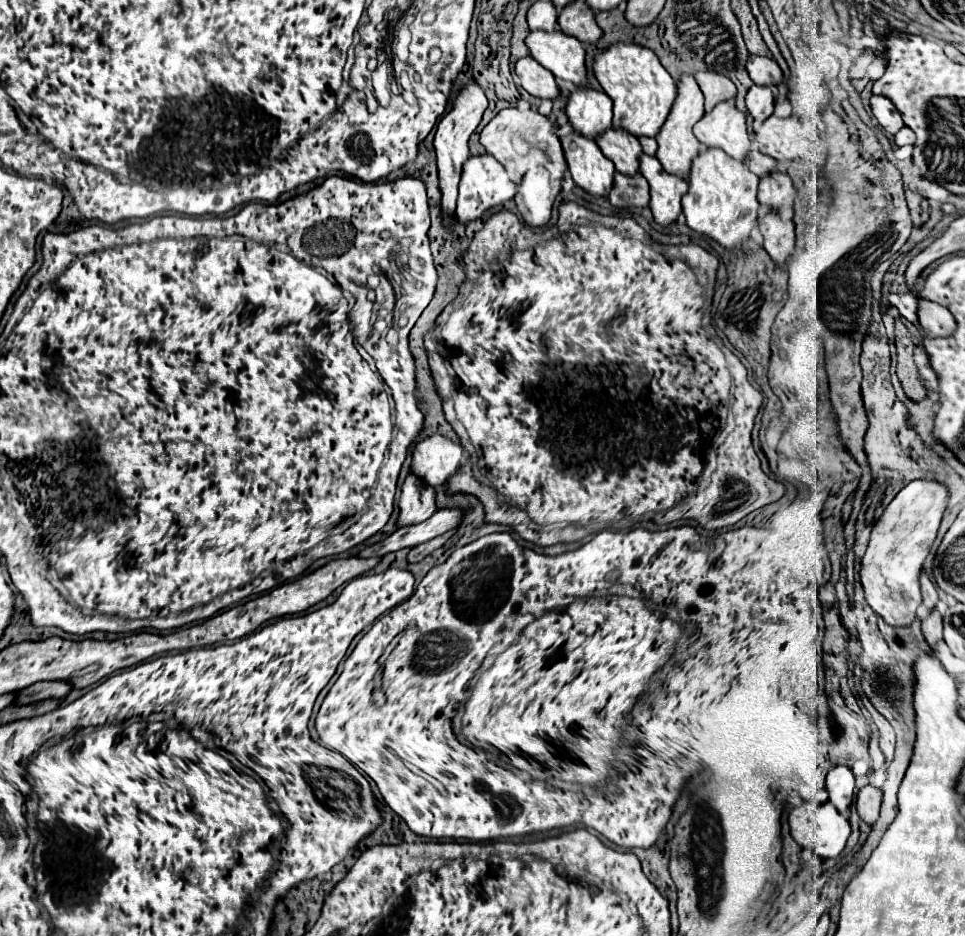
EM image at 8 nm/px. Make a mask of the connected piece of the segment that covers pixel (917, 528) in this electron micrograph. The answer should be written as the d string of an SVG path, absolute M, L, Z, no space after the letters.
M912 481L908 483L884 509L882 517L872 527L872 537L866 555L860 565L860 583L872 611L884 619L890 627L908 627L916 619L916 611L920 605L920 581L918 575L922 571L922 563L936 539L942 513L948 503L948 489L938 481Z

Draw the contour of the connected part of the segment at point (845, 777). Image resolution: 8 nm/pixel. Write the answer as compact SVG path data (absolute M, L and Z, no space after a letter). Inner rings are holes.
M838 765L826 775L826 791L830 795L830 803L838 809L846 819L850 817L850 803L854 799L854 775L848 767Z

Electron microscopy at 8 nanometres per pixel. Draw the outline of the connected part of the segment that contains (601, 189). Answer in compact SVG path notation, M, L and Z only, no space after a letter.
M572 131L562 139L562 145L568 169L576 185L592 195L606 195L612 187L614 165L602 155L598 143Z

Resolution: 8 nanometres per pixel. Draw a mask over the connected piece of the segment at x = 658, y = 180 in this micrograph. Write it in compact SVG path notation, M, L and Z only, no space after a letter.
M642 153L640 155L640 173L650 183L650 209L660 225L670 225L678 219L682 213L680 199L688 191L688 183L678 177L664 171L660 161L652 155Z

